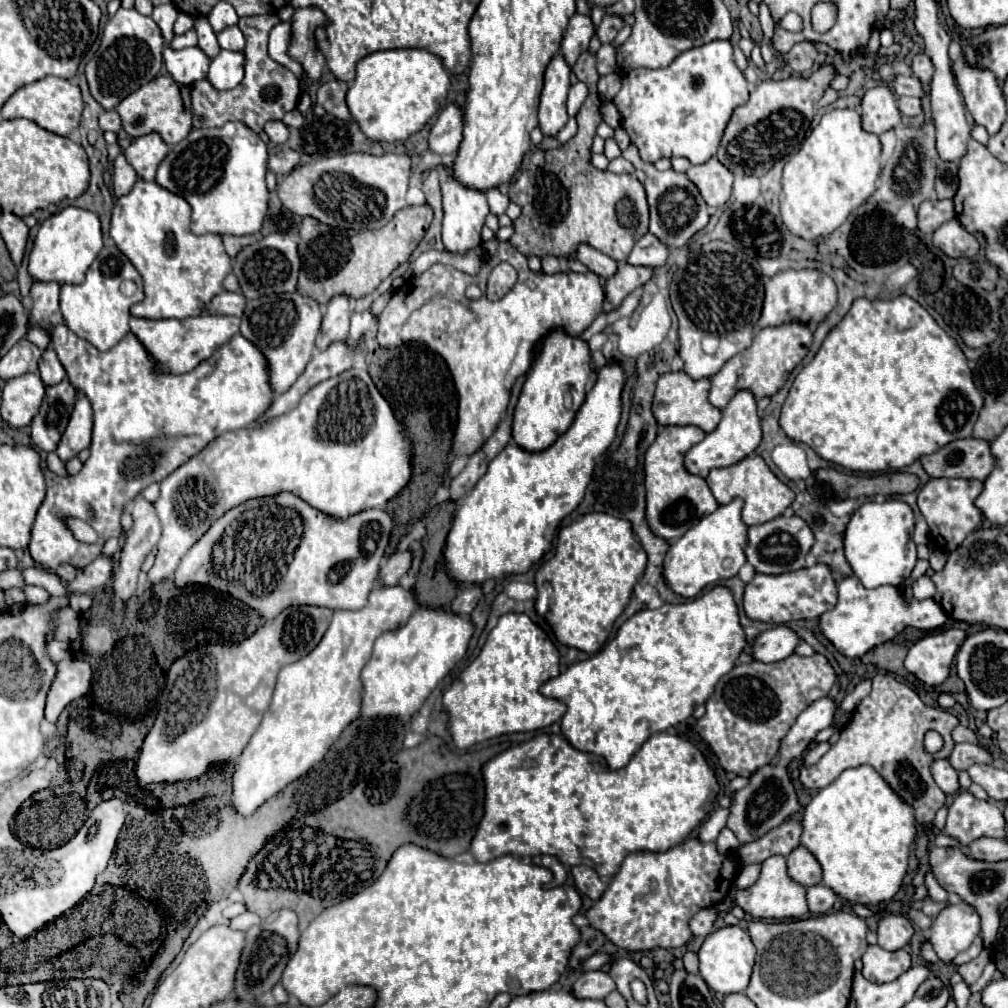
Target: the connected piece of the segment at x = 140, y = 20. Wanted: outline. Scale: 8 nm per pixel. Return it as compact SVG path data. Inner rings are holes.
M120 8L104 26L102 42L92 60L86 64L86 80L92 98L104 108L114 110L128 94L148 84L162 68L162 34L150 16L134 8Z

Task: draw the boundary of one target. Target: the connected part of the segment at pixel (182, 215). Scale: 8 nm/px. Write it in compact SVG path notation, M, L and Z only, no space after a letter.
M138 180L134 190L116 200L110 222L110 236L122 254L134 264L144 280L146 298L130 308L138 318L176 318L200 316L206 304L224 292L222 280L232 272L232 262L216 234L194 236L190 232L190 204L154 182Z

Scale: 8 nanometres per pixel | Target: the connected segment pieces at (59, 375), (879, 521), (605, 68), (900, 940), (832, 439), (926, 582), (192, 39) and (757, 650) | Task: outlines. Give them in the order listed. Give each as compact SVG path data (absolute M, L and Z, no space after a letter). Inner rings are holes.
M52 348L44 350L42 358L40 358L40 378L44 382L44 386L54 386L54 384L60 384L64 378L66 378L66 370L64 366L60 364L56 352Z
M886 500L882 504L866 502L850 518L846 526L844 550L854 574L866 588L878 588L884 584L900 586L908 576L908 542L914 528L912 508L902 500Z
M602 44L596 56L598 56L598 72L602 76L616 72L616 48L612 44Z
M884 914L878 920L876 934L878 934L878 946L886 950L900 950L910 942L914 928L910 920L902 914Z
M906 294L890 298L890 300L858 298L858 300L852 302L852 308L842 318L842 322L830 330L830 334L826 336L822 348L814 356L814 360L808 366L804 366L802 372L796 376L796 380L790 388L790 394L788 394L786 402L782 404L780 426L788 434L788 438L792 438L794 442L804 442L808 446L814 446L816 452L828 462L840 464L840 466L844 466L848 470L856 470L856 472L888 472L888 470L900 470L904 466L910 466L920 456L934 454L938 448L946 446L952 440L968 438L972 434L972 428L974 428L974 422L978 418L978 412L980 412L982 404L984 404L984 398L978 392L978 388L974 386L972 370L968 366L968 360L966 360L964 352L960 350L958 342L954 338L950 338L938 326L938 322L928 314L928 310L924 310L916 300L912 300Z
M930 576L918 578L918 580L912 584L912 594L914 594L914 598L918 598L918 600L932 598L932 596L936 594L936 586L934 586L934 582L930 580Z
M190 28L186 34L182 36L174 36L172 40L172 48L174 50L180 50L180 48L190 48L190 46L196 46L198 44L198 36L196 36L196 30Z
M776 626L776 628L762 632L756 638L752 646L752 654L760 662L778 662L778 660L788 658L796 650L798 642L800 638L792 628Z

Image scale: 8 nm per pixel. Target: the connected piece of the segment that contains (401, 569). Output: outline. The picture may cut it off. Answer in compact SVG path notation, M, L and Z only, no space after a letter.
M408 550L396 552L380 566L378 578L382 580L384 586L396 586L400 582L400 578L410 570L410 562L412 562L412 556Z

